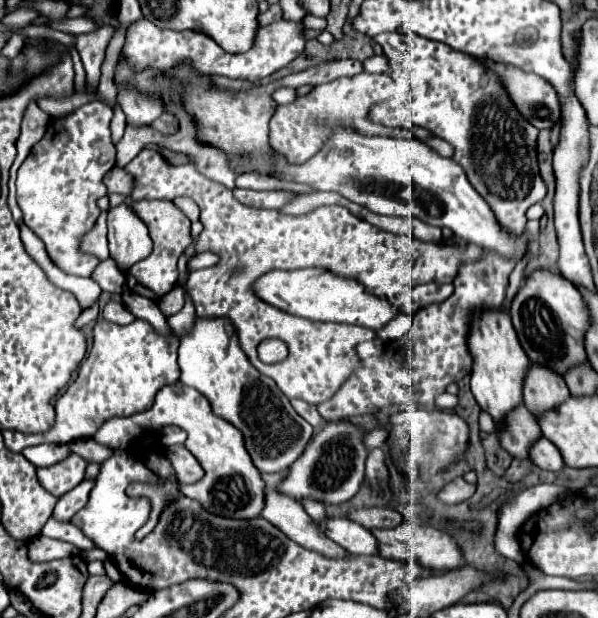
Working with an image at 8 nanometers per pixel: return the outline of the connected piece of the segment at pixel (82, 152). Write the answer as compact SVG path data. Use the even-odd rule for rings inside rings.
M93 101L80 107L76 113L60 119L52 119L46 135L38 141L28 155L28 159L18 169L16 189L18 189L18 205L24 213L24 223L44 241L50 259L66 273L78 277L90 277L94 267L100 263L92 255L82 255L78 251L78 239L94 227L100 209L96 201L106 195L106 185L102 183L104 175L114 167L116 149L110 137L110 119L112 109L100 101Z

